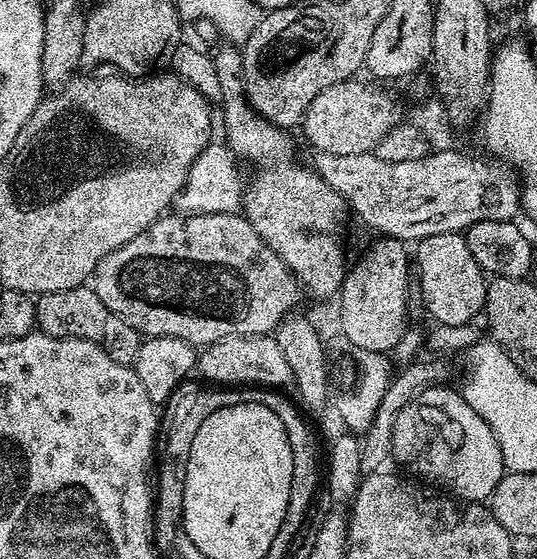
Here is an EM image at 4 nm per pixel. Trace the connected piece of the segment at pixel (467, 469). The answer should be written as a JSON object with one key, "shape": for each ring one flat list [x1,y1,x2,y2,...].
{"shape":[[430,384,418,395,412,407,417,418,398,416,395,420,392,461,406,466,410,475,426,478,421,479,426,483,438,482,442,486,438,487,454,500,484,503,507,473,503,452,495,440,495,432,487,428,479,412,454,387,452,390,441,385]]}

